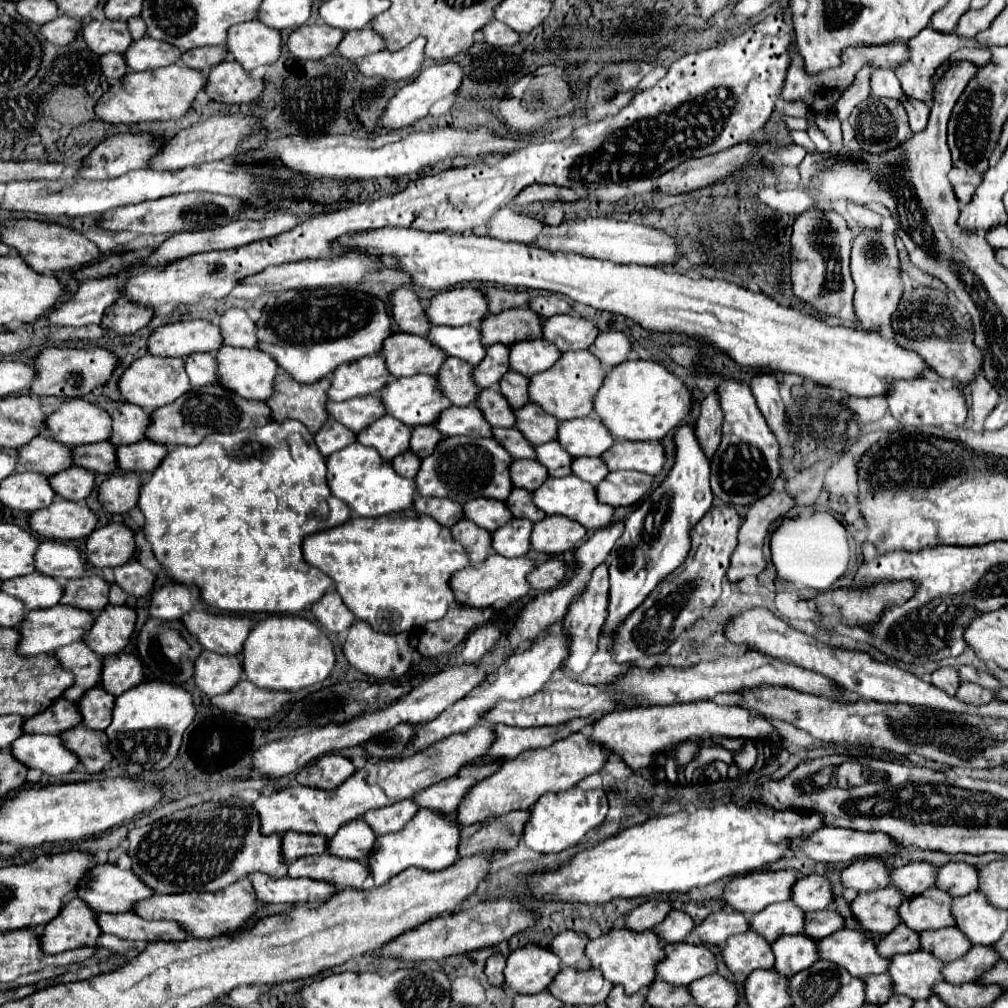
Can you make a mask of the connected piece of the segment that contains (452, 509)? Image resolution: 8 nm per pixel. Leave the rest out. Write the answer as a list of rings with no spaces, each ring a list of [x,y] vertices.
[[[418,497],[414,501],[414,509],[424,513],[424,515],[432,515],[444,527],[452,527],[452,525],[456,525],[462,519],[462,505],[454,503],[450,499]]]

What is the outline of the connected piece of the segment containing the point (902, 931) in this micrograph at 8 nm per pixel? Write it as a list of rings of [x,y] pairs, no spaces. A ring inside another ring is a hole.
[[[904,923],[898,925],[892,933],[888,933],[880,943],[878,943],[878,953],[884,957],[890,955],[900,955],[900,953],[912,953],[920,949],[920,933],[910,931]]]

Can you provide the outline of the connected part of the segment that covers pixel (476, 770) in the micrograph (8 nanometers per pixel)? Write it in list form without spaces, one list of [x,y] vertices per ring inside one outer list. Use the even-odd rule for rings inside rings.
[[[502,761],[498,763],[488,763],[488,765],[478,765],[478,767],[462,767],[454,777],[450,779],[444,779],[424,791],[420,791],[418,795],[414,795],[414,803],[422,809],[430,809],[430,811],[438,811],[440,815],[446,815],[450,817],[456,807],[460,805],[460,801],[464,799],[466,791],[486,779],[488,775],[492,775],[496,771],[496,767],[500,765]]]

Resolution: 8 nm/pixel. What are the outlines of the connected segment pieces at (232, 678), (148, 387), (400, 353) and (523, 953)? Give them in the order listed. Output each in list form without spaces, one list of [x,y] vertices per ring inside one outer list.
[[[202,651],[196,659],[194,681],[208,695],[216,697],[230,691],[242,677],[242,661],[236,655],[218,655]]]
[[[144,355],[136,359],[120,377],[120,393],[124,401],[140,405],[146,411],[152,411],[156,407],[174,403],[180,395],[184,395],[190,389],[190,379],[184,369],[182,357],[156,357],[156,355]]]
[[[402,331],[384,341],[382,355],[394,377],[410,377],[418,373],[436,375],[448,357],[426,337]]]
[[[526,945],[510,953],[504,977],[514,993],[540,993],[560,971],[560,959],[546,947]]]

